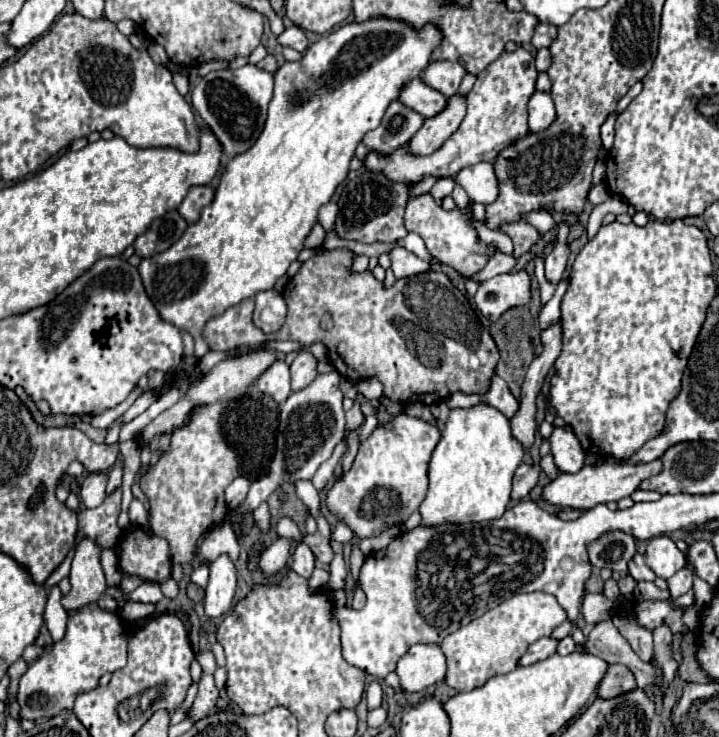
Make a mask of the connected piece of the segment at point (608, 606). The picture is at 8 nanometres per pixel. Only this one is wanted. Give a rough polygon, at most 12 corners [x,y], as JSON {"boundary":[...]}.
{"boundary":[[586,593],[582,615],[588,623],[610,619],[614,605],[602,593]]}

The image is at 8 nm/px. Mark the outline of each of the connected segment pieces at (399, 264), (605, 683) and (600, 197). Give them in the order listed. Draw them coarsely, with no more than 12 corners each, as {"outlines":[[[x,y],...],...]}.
{"outlines":[[[402,247],[392,249],[396,279],[430,271],[430,263]],[[610,665],[598,697],[614,699],[636,689],[626,665]],[[594,185],[588,193],[592,205],[604,203],[610,193],[604,185]]]}

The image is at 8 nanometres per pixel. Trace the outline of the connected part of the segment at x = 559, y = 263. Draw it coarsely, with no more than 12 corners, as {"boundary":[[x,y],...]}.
{"boundary":[[558,225],[558,241],[546,255],[546,279],[558,283],[566,269],[570,227]]}

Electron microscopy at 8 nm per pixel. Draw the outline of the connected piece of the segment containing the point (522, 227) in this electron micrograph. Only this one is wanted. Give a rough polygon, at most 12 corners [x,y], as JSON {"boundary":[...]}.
{"boundary":[[522,221],[502,223],[500,231],[514,243],[512,257],[520,259],[540,239]]}

